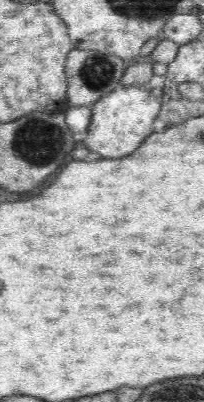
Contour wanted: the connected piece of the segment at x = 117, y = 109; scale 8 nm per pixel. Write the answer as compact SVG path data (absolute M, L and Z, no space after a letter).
M119 85L107 96L92 104L92 119L85 146L99 152L103 158L120 159L140 147L140 144L154 132L153 121L158 117L162 101L154 96L149 86L123 87Z

